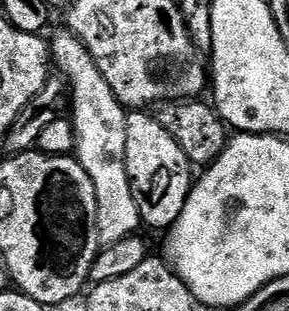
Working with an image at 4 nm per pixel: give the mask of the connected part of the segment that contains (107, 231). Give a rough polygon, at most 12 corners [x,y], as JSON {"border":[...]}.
{"border":[[69,31],[52,37],[103,242],[137,234],[127,110]]}

